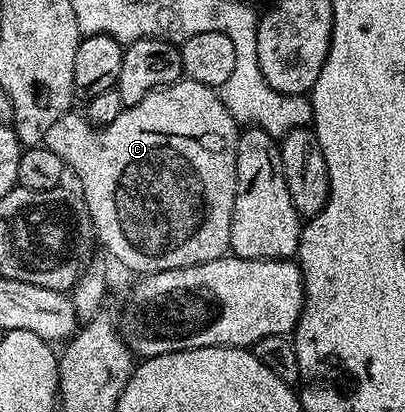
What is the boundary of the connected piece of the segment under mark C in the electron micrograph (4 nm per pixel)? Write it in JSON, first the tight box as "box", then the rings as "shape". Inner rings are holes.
{"box":[42,79,238,275],"shape":[[[181,79],[172,85],[166,85],[162,89],[156,89],[150,95],[146,95],[138,103],[127,106],[118,119],[109,125],[99,127],[89,123],[83,112],[69,111],[60,119],[50,123],[50,131],[44,133],[42,144],[54,155],[61,157],[69,170],[76,172],[76,177],[82,184],[88,185],[88,197],[86,196],[86,208],[88,216],[92,219],[92,228],[97,242],[104,244],[104,249],[120,265],[133,269],[136,275],[147,275],[158,271],[170,271],[190,267],[198,263],[213,261],[225,256],[229,252],[228,240],[230,239],[230,223],[234,215],[234,195],[236,194],[236,138],[238,136],[238,122],[228,114],[222,103],[219,92],[202,83],[194,83],[187,79]]]}

